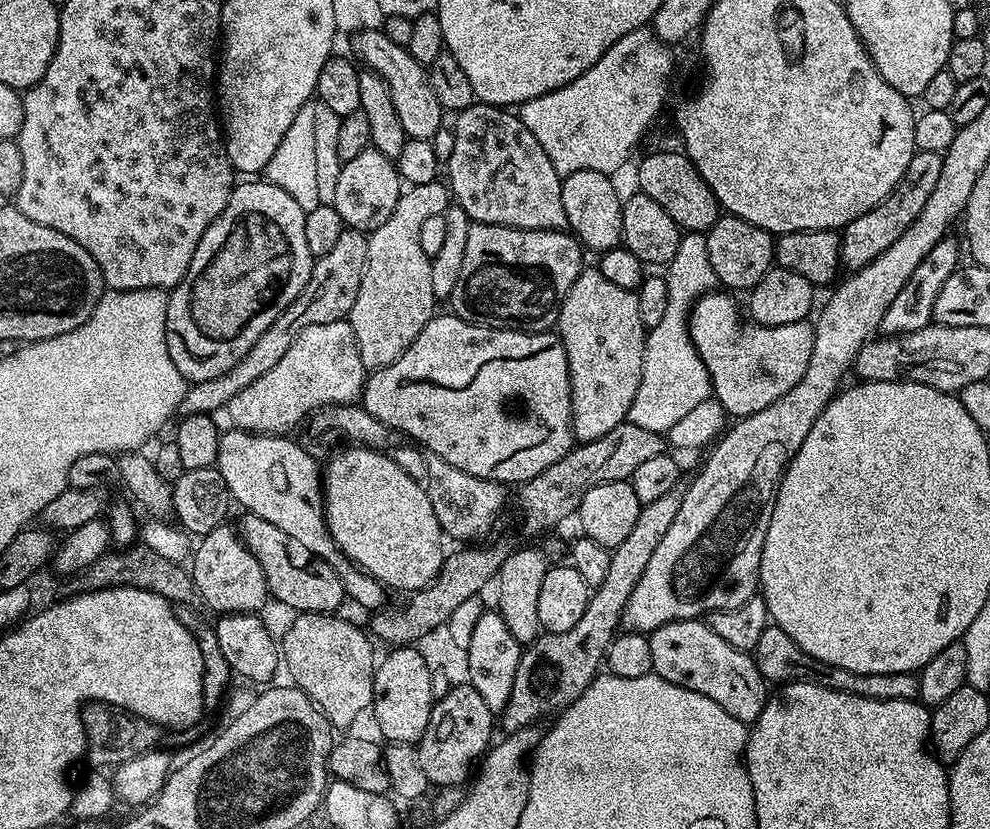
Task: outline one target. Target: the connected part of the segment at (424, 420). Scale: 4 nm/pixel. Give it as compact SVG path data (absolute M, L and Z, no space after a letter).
M455 314L448 316L433 315L426 326L422 326L422 334L414 338L411 346L390 366L375 369L364 381L362 406L378 422L386 422L393 430L403 434L409 441L415 442L421 449L431 455L450 462L450 466L458 466L466 474L474 478L497 480L505 486L519 486L530 478L542 474L546 466L554 466L558 458L562 458L574 446L572 434L572 395L570 394L570 378L566 350L562 346L559 335L555 331L516 332L513 328L487 328L485 324L471 324Z

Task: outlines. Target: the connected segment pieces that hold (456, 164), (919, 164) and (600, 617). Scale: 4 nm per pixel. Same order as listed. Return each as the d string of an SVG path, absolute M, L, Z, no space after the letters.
M474 102L453 120L454 149L446 165L446 180L457 207L465 210L469 220L520 229L568 228L562 204L563 179L517 113Z
M916 152L910 158L910 166L906 166L906 174L902 183L878 206L874 206L866 214L854 218L842 229L840 254L845 269L855 270L866 266L874 258L881 256L888 247L909 228L922 214L922 206L926 206L926 198L930 198L930 190L938 183L938 174L942 174L943 155L939 152Z
M678 486L670 490L670 494L662 494L662 498L657 501L643 505L638 522L634 522L634 530L630 530L630 534L618 547L611 549L606 582L602 582L602 586L595 588L589 595L588 605L582 618L578 618L578 623L570 626L570 630L544 632L521 651L510 702L498 716L499 727L501 724L505 733L535 725L540 722L536 720L543 716L551 717L569 708L596 679L605 663L612 639L618 635L626 602L630 602L630 594L634 594L634 586L638 586L638 578L642 578L642 570L646 570L650 554L654 554L658 542L662 542L666 530L670 530L674 517L682 507L683 497L684 488Z

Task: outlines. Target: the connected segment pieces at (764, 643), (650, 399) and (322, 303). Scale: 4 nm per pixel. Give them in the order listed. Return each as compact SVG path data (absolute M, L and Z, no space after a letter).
M769 623L758 638L758 646L754 653L758 670L764 675L769 685L779 686L794 682L810 682L814 686L826 686L826 690L838 690L846 694L858 694L862 698L875 700L916 700L920 695L920 678L917 673L902 674L854 674L854 670L842 670L842 666L830 666L830 662L818 662L818 658L810 658L786 630L777 624Z
M687 232L681 235L678 251L666 266L664 274L667 282L665 313L662 314L662 319L656 327L649 329L645 335L642 382L638 386L638 393L634 396L634 402L631 403L627 421L660 435L670 431L672 426L680 422L680 419L689 414L691 410L694 410L697 404L704 402L713 395L709 371L706 370L688 330L688 317L691 315L693 305L700 297L713 291L719 283L717 276L714 274L713 266L710 264L705 238L706 234L700 232Z
M345 227L344 233L339 236L330 254L315 257L306 286L302 286L294 302L290 302L290 306L286 306L286 310L282 310L282 314L274 318L266 334L262 334L262 338L258 338L258 342L250 346L246 358L239 360L229 372L218 378L195 381L185 391L179 411L184 416L194 414L206 416L216 414L219 408L220 411L227 409L230 398L234 398L234 394L250 386L250 382L262 378L262 374L267 374L285 356L286 350L290 350L290 342L294 342L294 338L298 338L302 330L310 326L322 326L326 322L338 322L345 319L350 314L354 306L354 298L358 298L358 290L362 286L367 249L368 236L359 232L357 228Z

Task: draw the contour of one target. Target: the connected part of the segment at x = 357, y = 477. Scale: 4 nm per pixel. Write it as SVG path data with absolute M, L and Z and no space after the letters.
M348 446L345 452L334 453L329 458L328 465L325 463L322 468L322 491L324 493L324 521L328 523L328 529L336 547L344 553L347 560L352 561L356 567L361 568L366 574L373 576L377 582L384 585L385 589L397 588L398 591L404 592L403 594L418 592L436 577L438 570L442 570L446 555L446 547L444 548L446 537L444 531L440 528L438 514L434 514L434 506L430 506L428 489L421 481L410 478L410 474L406 474L406 470L402 470L402 466L398 466L398 462L394 462L391 455L374 448L361 448L359 446Z

